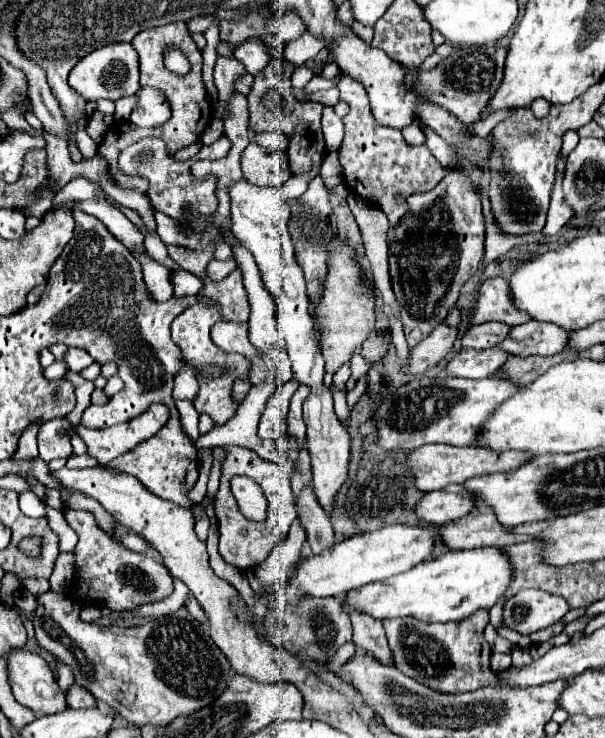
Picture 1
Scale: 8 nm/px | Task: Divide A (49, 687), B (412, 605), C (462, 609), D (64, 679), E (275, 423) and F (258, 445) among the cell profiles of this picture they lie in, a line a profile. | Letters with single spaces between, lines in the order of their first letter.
A
B C
D
E
F

